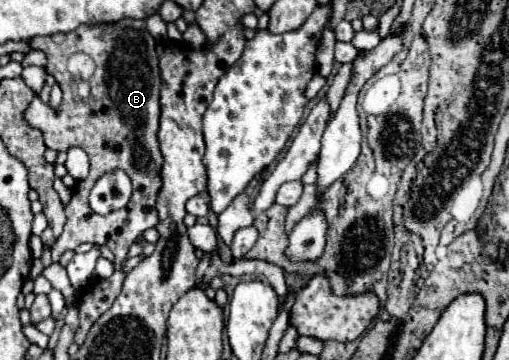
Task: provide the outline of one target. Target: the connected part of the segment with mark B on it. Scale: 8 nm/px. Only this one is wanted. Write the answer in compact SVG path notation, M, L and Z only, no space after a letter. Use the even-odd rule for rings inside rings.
M122 19L118 23L92 23L92 25L80 25L78 31L72 33L64 33L64 35L48 35L48 37L36 37L32 39L32 47L40 49L46 53L48 57L48 65L46 67L60 67L60 75L56 77L58 85L62 87L64 99L60 103L58 109L52 109L49 104L44 104L39 96L34 97L28 107L28 123L32 123L32 127L40 129L44 133L44 143L50 149L56 151L68 151L70 147L80 147L88 153L90 157L90 175L84 181L78 181L74 187L74 195L72 201L66 207L66 225L62 235L56 239L56 243L52 245L52 261L58 263L62 253L68 249L78 247L80 243L88 241L94 245L106 245L112 253L114 253L114 267L116 273L108 279L100 279L94 281L90 287L86 287L78 301L76 301L76 309L80 315L80 323L74 335L74 343L76 337L78 339L86 339L90 327L96 323L96 319L114 303L114 299L120 295L120 287L122 281L126 277L124 273L124 263L128 257L128 249L130 245L150 227L158 225L158 211L156 211L156 199L162 187L162 177L160 177L160 169L162 169L162 153L158 147L158 117L160 117L160 101L158 101L158 93L160 93L160 69L158 69L158 55L156 55L156 41L150 35L150 31L146 29L146 23L142 19ZM74 53L86 53L96 61L96 73L92 73L92 79L78 79L74 81L72 75L66 69L68 57ZM112 169L124 169L130 179L132 179L132 187L134 193L130 197L128 207L112 211L108 215L98 215L90 209L88 205L88 195L92 185L96 183L98 177L104 175L104 171L112 171Z

